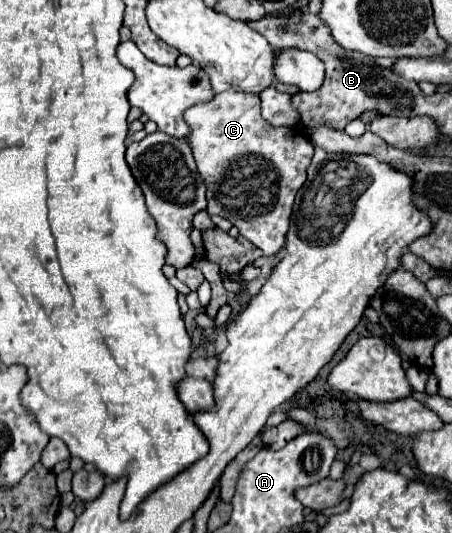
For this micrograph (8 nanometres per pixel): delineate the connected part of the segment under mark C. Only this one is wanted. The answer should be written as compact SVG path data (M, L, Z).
M224 91L208 103L196 103L184 111L190 127L188 145L206 183L208 215L220 215L238 227L264 255L284 247L296 191L306 181L314 145L300 129L274 127L260 115L258 95Z

